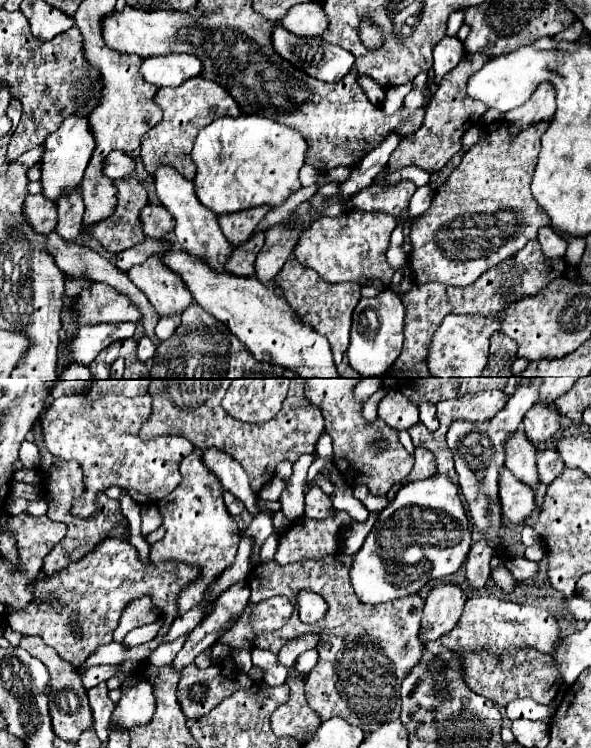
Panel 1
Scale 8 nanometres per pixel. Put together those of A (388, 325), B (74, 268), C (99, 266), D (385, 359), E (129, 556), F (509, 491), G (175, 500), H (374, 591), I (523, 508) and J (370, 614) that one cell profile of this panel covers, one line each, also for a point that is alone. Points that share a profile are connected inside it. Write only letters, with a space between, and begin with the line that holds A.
A D
B C
E
F I
G
H
J

